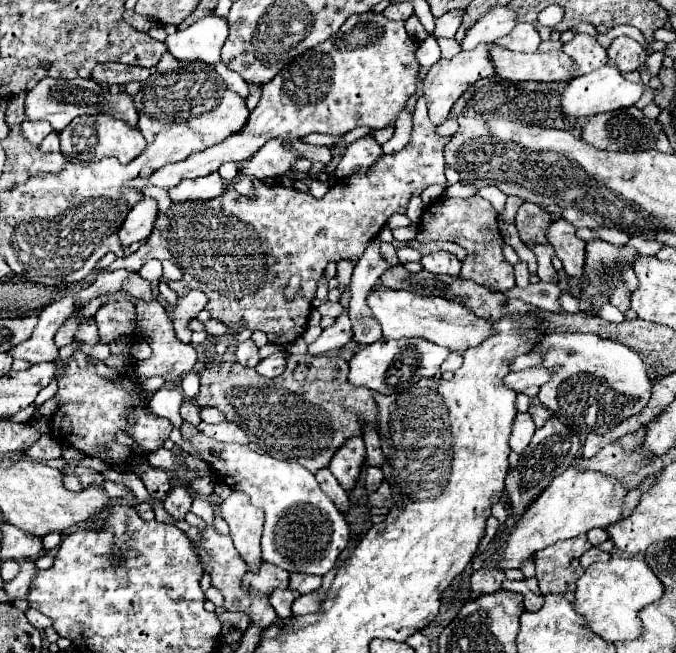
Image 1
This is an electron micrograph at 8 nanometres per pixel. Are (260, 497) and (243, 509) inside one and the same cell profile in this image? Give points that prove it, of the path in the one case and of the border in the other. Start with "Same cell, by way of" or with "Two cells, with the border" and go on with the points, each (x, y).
Two cells, with the border (231, 491), (245, 493), (250, 498), (250, 503), (254, 507), (259, 507), (264, 512), (265, 521), (261, 536), (261, 560), (263, 562)

